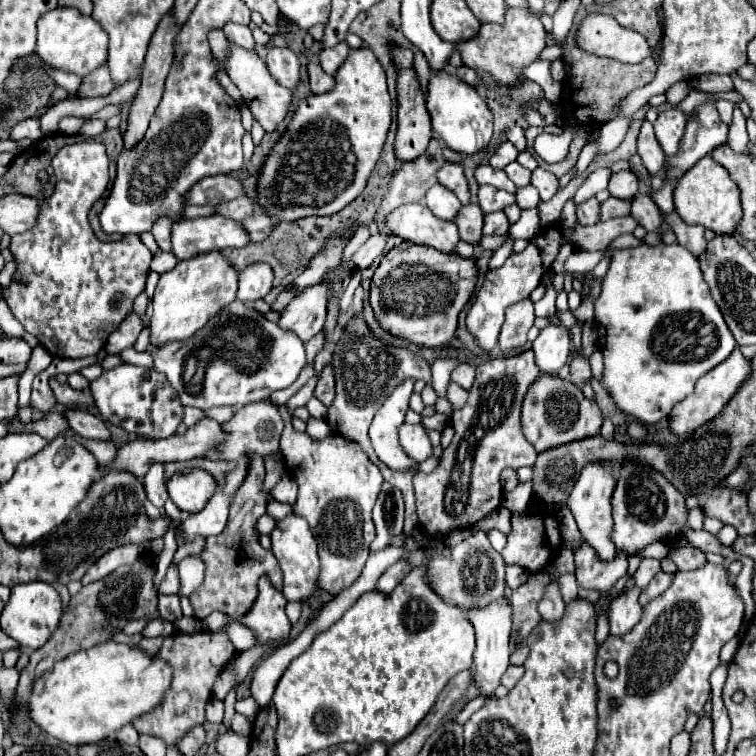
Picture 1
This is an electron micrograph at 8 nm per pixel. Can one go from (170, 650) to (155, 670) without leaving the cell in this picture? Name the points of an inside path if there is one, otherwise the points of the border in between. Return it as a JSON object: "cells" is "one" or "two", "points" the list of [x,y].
{"cells":"two","points":[[150,710],[156,709],[162,703],[172,681],[170,665],[156,655]]}

